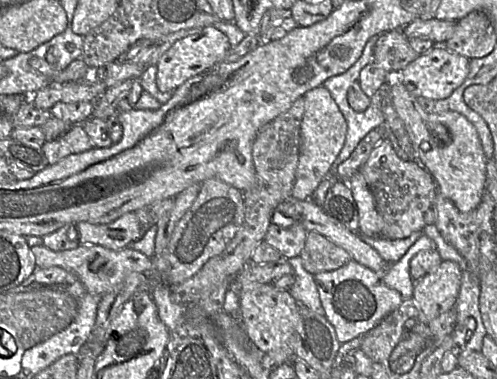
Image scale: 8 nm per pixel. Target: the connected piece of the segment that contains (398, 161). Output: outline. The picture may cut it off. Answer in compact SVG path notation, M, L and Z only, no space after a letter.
M387 139L380 142L360 169L373 193L376 208L383 219L381 236L402 239L422 231L425 212L435 206L437 187L431 174L417 161L402 160Z

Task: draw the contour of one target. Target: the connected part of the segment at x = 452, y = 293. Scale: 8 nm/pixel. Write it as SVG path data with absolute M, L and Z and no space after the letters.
M444 260L437 268L415 281L412 298L423 319L431 321L455 307L460 280L459 265Z

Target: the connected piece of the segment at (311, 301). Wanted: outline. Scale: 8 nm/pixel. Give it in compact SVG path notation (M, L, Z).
M299 256L288 259L293 268L295 281L289 292L299 303L308 307L319 315L324 315L325 311L321 304L319 292L314 280L314 275L306 271Z

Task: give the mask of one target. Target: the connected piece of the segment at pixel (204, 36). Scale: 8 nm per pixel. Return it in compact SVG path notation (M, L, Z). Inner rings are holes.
M204 26L181 38L158 59L156 84L161 92L174 91L188 79L202 74L220 63L232 48L226 34L214 26Z

